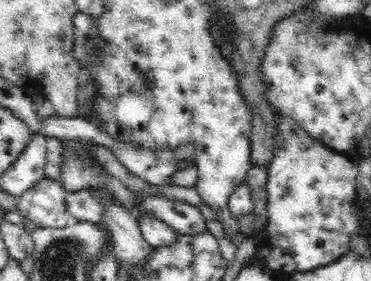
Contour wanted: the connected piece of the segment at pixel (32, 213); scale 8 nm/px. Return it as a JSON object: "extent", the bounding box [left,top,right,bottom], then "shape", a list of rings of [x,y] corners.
{"extent":[16,177,72,227],"shape":[[[45,177],[17,198],[16,209],[35,227],[66,227],[72,222],[72,216],[66,210],[66,194],[60,181]]]}

